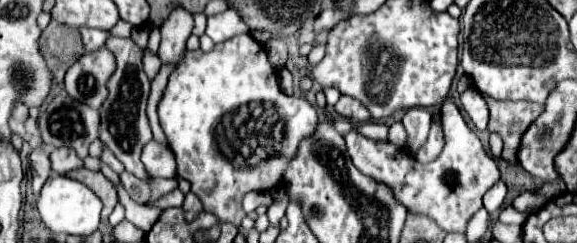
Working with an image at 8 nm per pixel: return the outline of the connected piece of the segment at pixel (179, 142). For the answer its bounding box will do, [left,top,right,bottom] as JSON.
[158,33,318,225]

